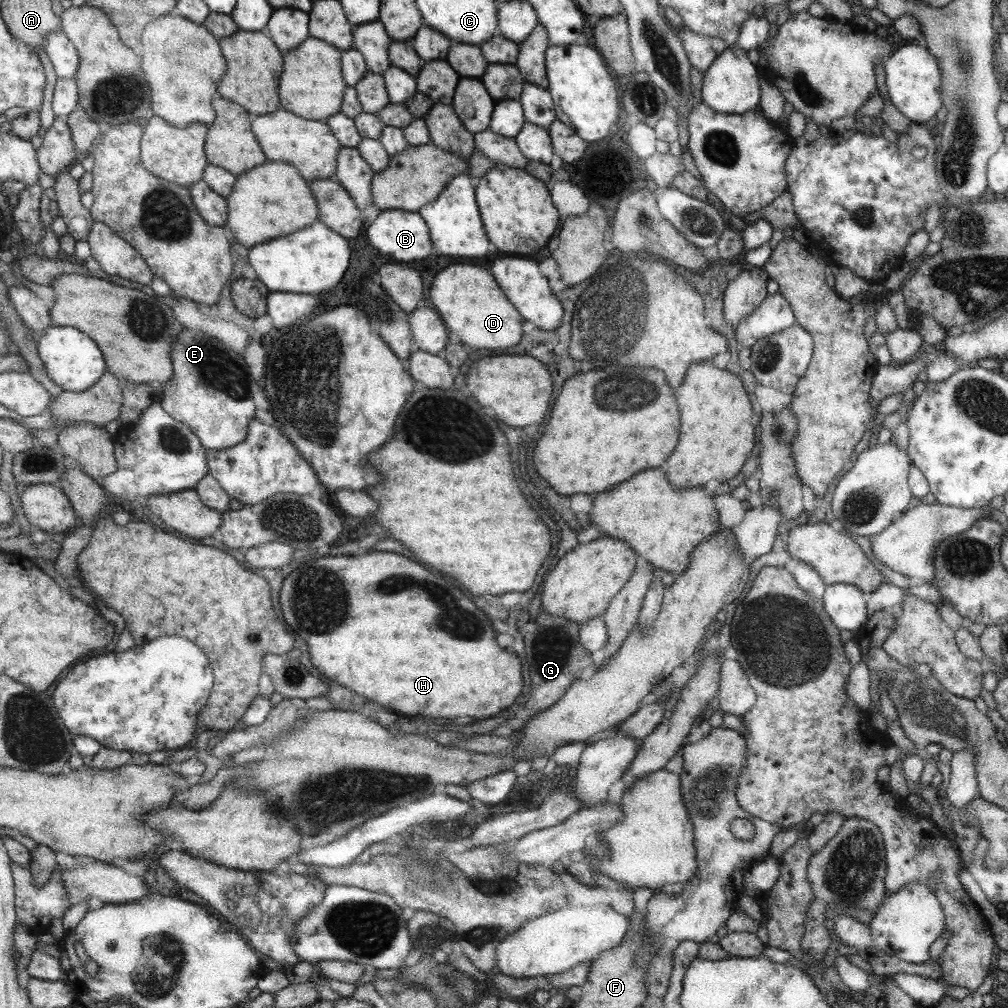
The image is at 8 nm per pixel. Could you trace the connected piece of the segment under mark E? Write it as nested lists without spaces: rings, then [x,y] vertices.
[[[181,329],[172,344],[172,380],[155,385],[151,401],[160,406],[177,422],[185,423],[208,450],[225,450],[247,437],[249,420],[253,420],[253,400],[247,398],[247,365],[242,354],[231,350],[220,340],[196,330]]]

